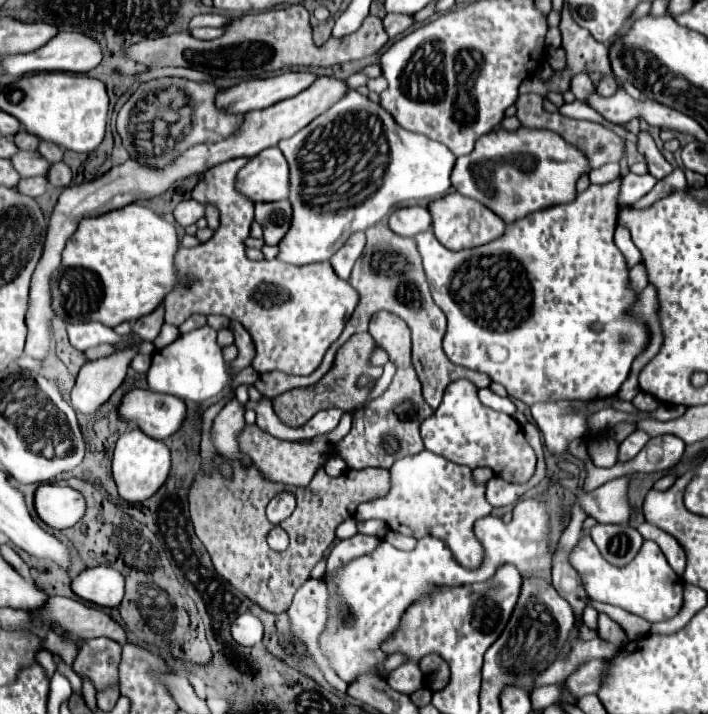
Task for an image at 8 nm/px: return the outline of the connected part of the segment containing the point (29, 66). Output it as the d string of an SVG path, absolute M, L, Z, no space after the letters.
M59 32L51 42L41 46L35 52L19 54L19 56L7 56L3 60L3 68L11 76L23 76L31 72L73 72L73 74L87 74L93 70L103 58L103 50L99 40L85 36L81 32Z

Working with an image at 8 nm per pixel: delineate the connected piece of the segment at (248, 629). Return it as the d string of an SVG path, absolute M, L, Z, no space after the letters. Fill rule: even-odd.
M243 614L231 624L231 636L241 646L255 646L263 638L263 624L259 618Z

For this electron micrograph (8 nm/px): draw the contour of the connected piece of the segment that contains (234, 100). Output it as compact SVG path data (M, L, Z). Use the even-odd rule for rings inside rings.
M287 72L273 78L255 78L233 88L221 90L217 106L229 114L247 114L251 110L269 108L309 88L319 76L313 72Z

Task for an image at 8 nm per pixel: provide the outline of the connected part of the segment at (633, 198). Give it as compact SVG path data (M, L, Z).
M627 174L623 178L623 184L621 184L621 192L619 192L619 206L629 206L629 204L635 204L637 200L641 200L647 192L653 190L655 186L655 178L651 174L645 174L645 176L637 176L637 174Z

